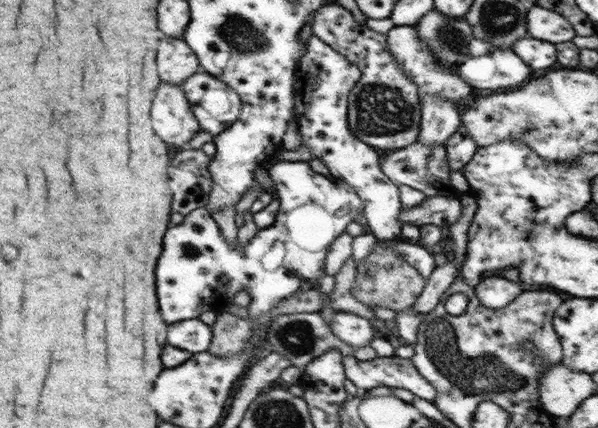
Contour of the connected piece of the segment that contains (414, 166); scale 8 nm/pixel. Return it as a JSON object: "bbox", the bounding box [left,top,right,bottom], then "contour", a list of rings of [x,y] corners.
{"bbox":[381,141,462,199],"contour":[[[416,141],[407,147],[400,148],[400,150],[385,151],[381,156],[382,173],[396,184],[409,185],[419,189],[427,195],[427,198],[432,197],[432,195],[444,194],[459,199],[462,195],[450,184],[451,171],[448,169],[444,146],[426,146]]]}

